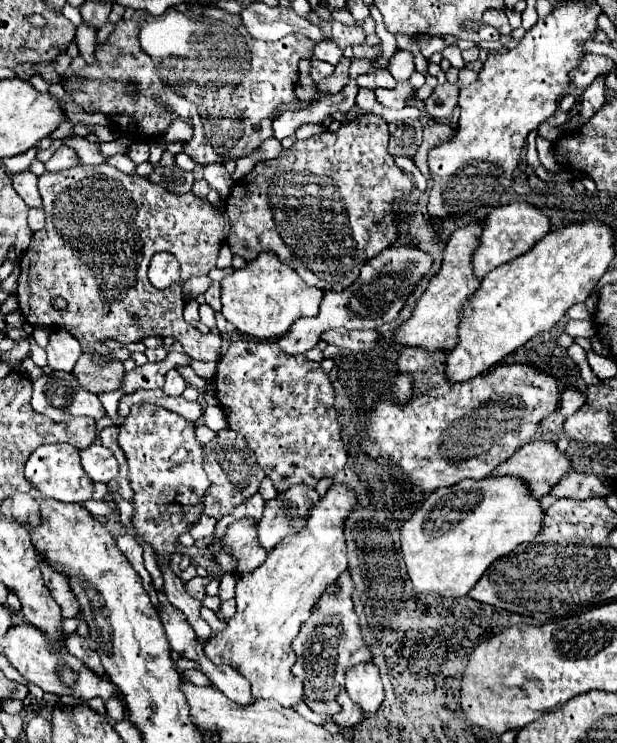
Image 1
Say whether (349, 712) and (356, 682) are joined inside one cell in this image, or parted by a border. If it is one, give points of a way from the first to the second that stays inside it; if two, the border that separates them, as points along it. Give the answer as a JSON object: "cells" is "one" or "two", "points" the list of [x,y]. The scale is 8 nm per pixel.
{"cells":"two","points":[[344,689],[349,695],[350,701],[358,704],[358,707],[361,709],[360,723]]}

